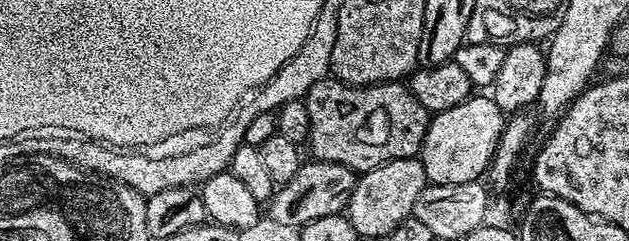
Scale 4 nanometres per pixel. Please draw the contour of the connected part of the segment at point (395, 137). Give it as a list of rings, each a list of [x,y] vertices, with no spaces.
[[[334,76],[314,82],[305,96],[309,108],[310,157],[345,164],[350,170],[372,170],[394,158],[414,158],[423,149],[432,115],[402,81],[350,86]]]

